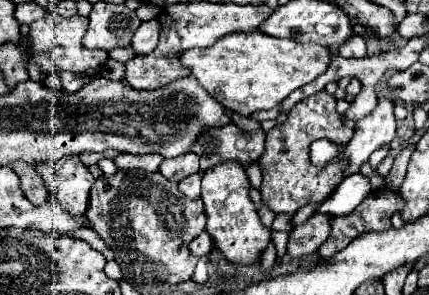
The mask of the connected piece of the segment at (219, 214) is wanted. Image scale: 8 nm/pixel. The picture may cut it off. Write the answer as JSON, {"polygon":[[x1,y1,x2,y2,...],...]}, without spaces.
{"polygon":[[226,162,210,168,202,176,202,200,206,206,206,232,212,236,218,250,234,264,250,266,254,264,266,250,272,240,270,230,260,222,260,216,248,196,250,182,246,172,236,162]]}

